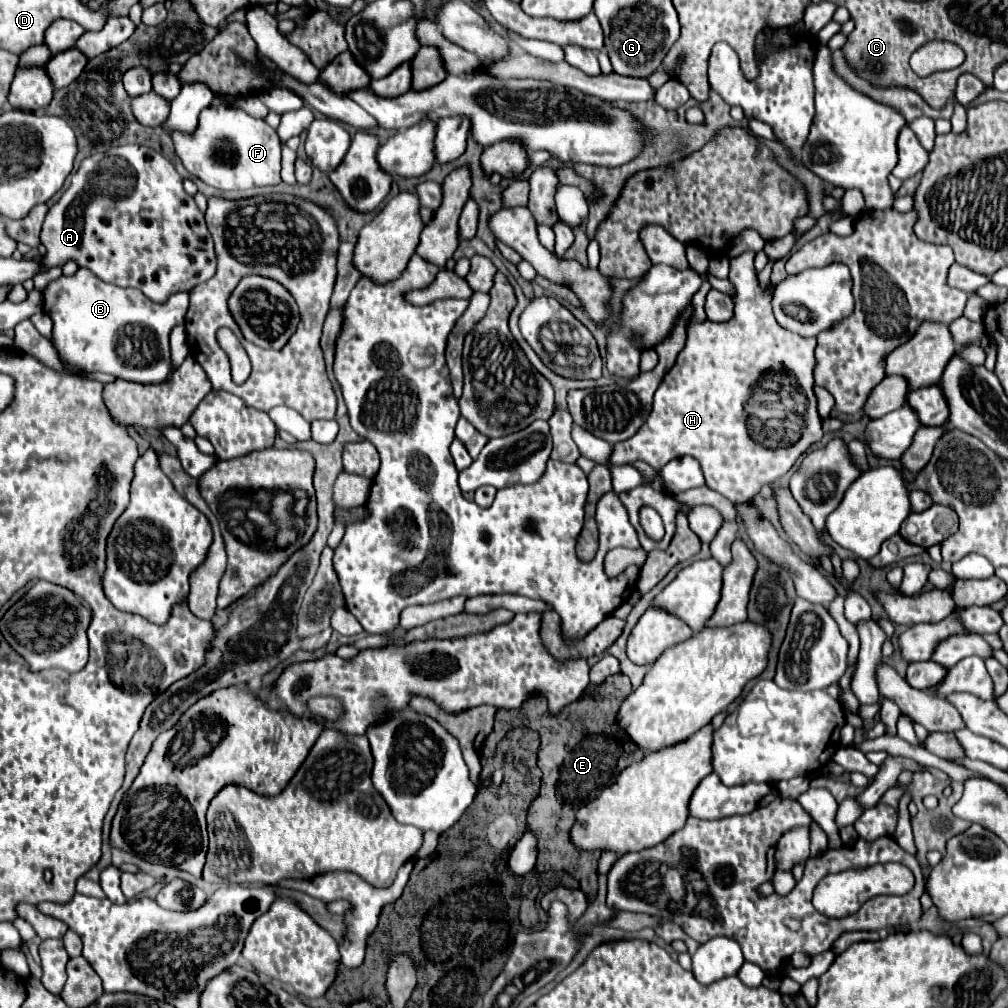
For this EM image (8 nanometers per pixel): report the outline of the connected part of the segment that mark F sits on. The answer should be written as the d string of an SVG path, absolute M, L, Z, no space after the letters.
M208 106L200 114L194 136L182 132L172 132L170 136L184 168L208 186L218 190L246 190L276 186L280 182L280 138L264 120L252 118L244 110Z

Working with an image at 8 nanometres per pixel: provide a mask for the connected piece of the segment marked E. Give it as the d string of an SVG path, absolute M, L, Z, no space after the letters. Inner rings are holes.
M614 674L604 684L588 690L578 702L566 706L558 716L548 714L548 704L544 694L530 696L520 708L506 710L500 708L496 712L494 730L486 738L490 746L496 746L504 734L514 726L528 726L540 734L542 746L538 752L538 766L542 770L542 788L540 794L532 800L528 808L528 828L538 838L538 862L536 870L566 870L572 874L586 892L592 902L598 890L598 858L600 852L580 852L572 840L568 840L568 832L576 822L576 810L584 804L588 796L596 796L604 786L612 784L612 780L630 764L644 756L630 736L618 728L618 710L622 700L632 694L632 684L628 676Z

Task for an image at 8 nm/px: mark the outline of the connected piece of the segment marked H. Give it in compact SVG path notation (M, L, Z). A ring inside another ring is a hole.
M744 252L742 256L730 260L728 280L736 290L732 296L734 316L720 324L704 320L700 324L688 326L688 342L684 350L678 354L678 360L672 366L672 370L660 382L648 420L632 438L612 446L612 460L608 460L608 466L632 464L636 460L642 460L652 468L660 470L666 462L674 458L692 456L702 466L706 486L738 504L752 500L764 484L770 484L780 476L784 476L794 466L798 456L806 452L814 442L818 442L824 436L824 432L820 414L816 412L814 376L812 376L816 366L814 358L816 338L802 338L794 332L784 330L776 322L770 304L776 286L774 284L770 284L768 288L760 286L758 272L754 268L754 252ZM768 370L786 370L792 376L778 376L778 378L772 376L766 380L772 384L776 400L754 400L752 384Z

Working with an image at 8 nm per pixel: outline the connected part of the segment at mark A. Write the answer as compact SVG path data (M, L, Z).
M140 144L118 146L104 154L88 156L72 176L70 188L48 210L40 238L48 250L42 258L46 266L64 266L68 260L74 260L78 266L90 268L100 280L124 288L138 288L154 302L168 300L174 292L188 292L210 280L216 272L216 252L204 212L196 206L194 196L186 194L182 176L172 162Z

